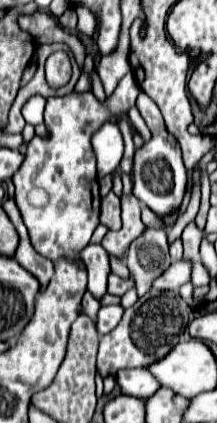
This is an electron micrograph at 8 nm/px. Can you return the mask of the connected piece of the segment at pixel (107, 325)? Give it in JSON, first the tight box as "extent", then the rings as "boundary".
{"extent":[95,305,123,335],"boundary":[[[107,305],[107,307],[101,307],[99,313],[97,313],[97,321],[95,321],[95,327],[101,335],[109,333],[115,329],[115,325],[121,321],[123,317],[123,307],[121,305]]]}

